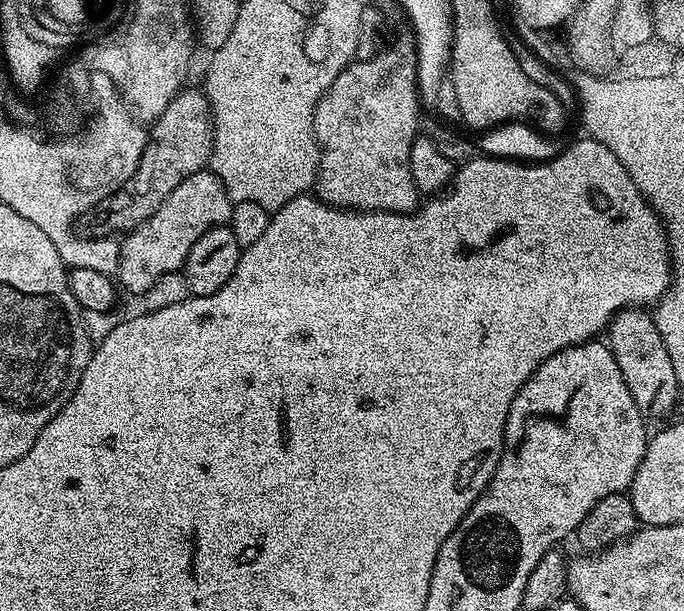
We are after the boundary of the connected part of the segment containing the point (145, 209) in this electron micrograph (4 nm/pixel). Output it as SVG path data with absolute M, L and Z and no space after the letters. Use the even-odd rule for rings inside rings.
M185 87L170 102L170 106L162 110L160 117L151 121L148 142L131 180L126 181L120 191L112 193L91 209L86 221L96 234L131 232L146 222L146 218L150 218L150 214L154 214L166 198L170 198L170 190L174 190L174 186L186 182L190 174L205 171L211 158L212 107L199 87Z

